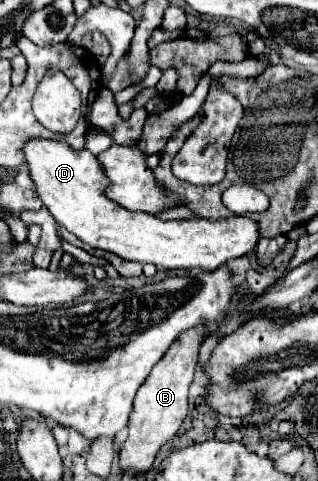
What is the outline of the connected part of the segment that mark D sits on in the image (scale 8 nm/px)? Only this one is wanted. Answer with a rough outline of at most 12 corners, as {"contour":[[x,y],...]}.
{"contour":[[27,139],[35,191],[91,247],[215,271],[261,239],[249,217],[161,221],[103,195],[89,149]]}

